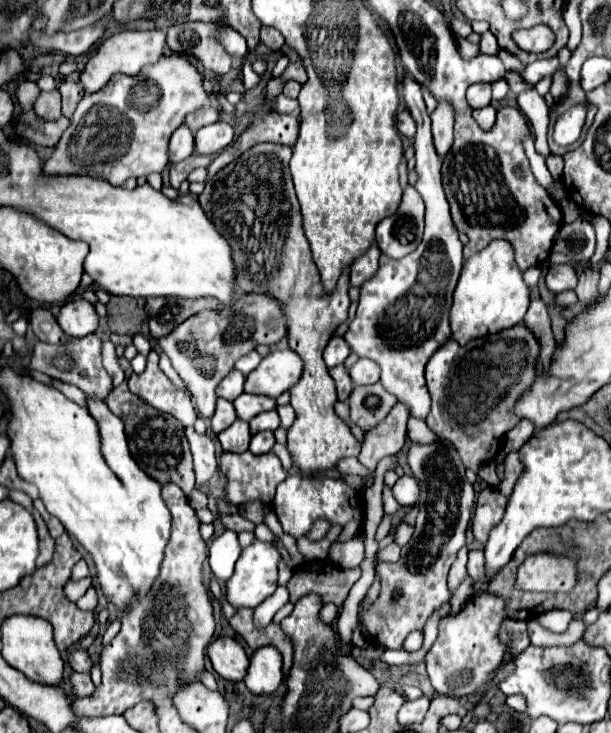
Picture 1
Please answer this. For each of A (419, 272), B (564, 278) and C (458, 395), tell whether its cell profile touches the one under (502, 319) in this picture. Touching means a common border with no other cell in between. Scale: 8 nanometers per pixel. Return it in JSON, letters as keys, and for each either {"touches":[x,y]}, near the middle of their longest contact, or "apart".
{"A":{"touches":[452,300]},"B":"apart","C":{"touches":[484,336]}}

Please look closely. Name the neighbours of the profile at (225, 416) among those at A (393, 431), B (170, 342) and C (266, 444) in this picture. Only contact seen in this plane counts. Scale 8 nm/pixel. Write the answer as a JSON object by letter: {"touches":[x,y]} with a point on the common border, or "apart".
{"A":"apart","B":{"touches":[214,409]},"C":"apart"}

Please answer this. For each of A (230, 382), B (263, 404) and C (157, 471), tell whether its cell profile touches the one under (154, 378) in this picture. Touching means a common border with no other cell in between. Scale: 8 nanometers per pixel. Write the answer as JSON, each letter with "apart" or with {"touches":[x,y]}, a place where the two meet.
{"A":"apart","B":"apart","C":{"touches":[154,407]}}

